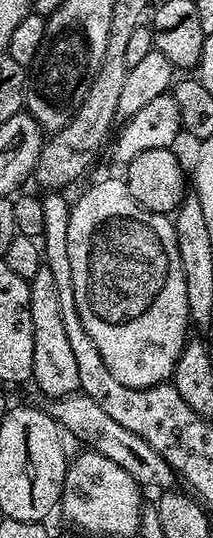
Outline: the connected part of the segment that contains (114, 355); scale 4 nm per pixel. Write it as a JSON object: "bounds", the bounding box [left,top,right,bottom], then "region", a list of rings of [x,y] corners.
{"bounds":[67,177,191,389],"region":[[[109,177],[106,181],[97,181],[78,201],[72,202],[69,211],[69,226],[67,227],[67,251],[71,255],[71,283],[75,291],[75,307],[79,313],[81,325],[91,335],[91,343],[99,347],[99,355],[103,355],[103,363],[107,363],[107,371],[123,383],[123,387],[135,387],[146,389],[152,385],[166,384],[172,378],[175,371],[175,363],[183,351],[187,340],[187,334],[191,329],[189,308],[187,307],[187,283],[183,283],[183,267],[179,263],[179,247],[177,236],[173,230],[173,222],[166,214],[153,213],[144,209],[131,195],[129,186],[124,180]]]}

